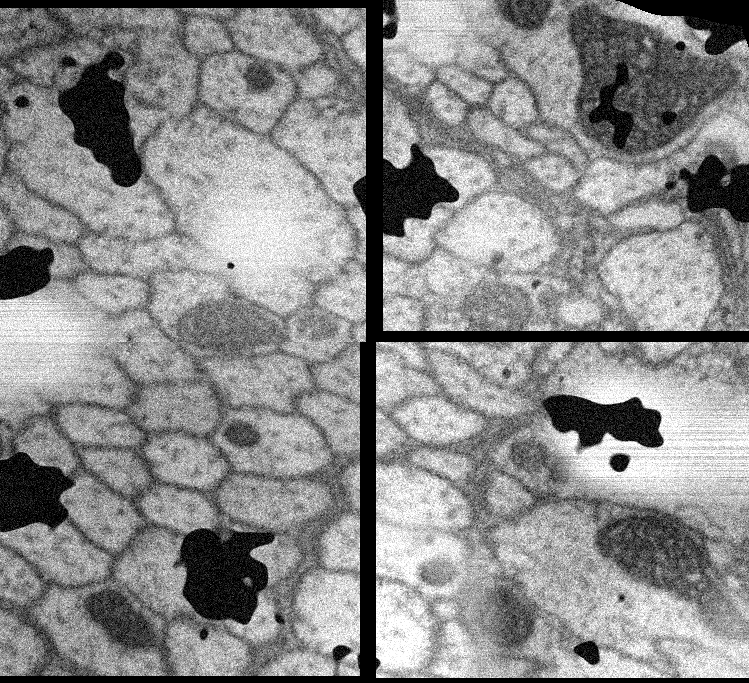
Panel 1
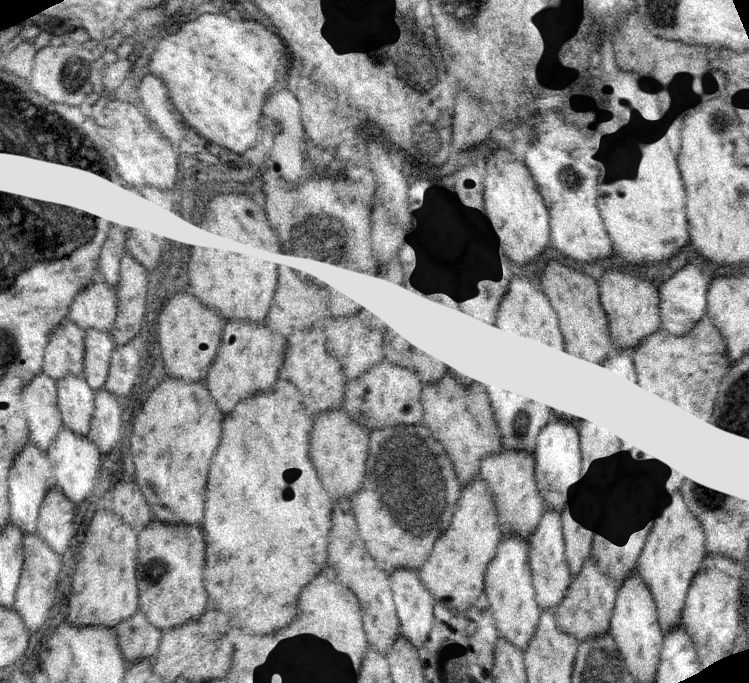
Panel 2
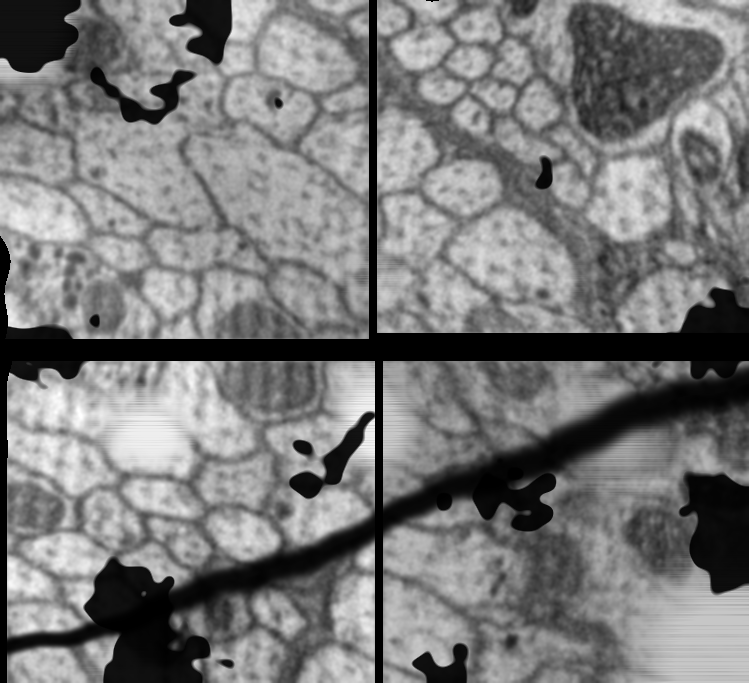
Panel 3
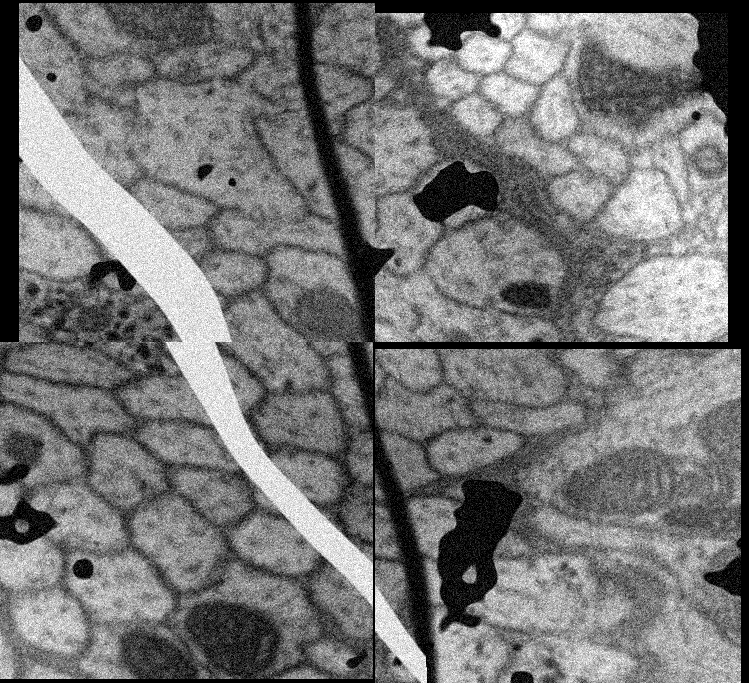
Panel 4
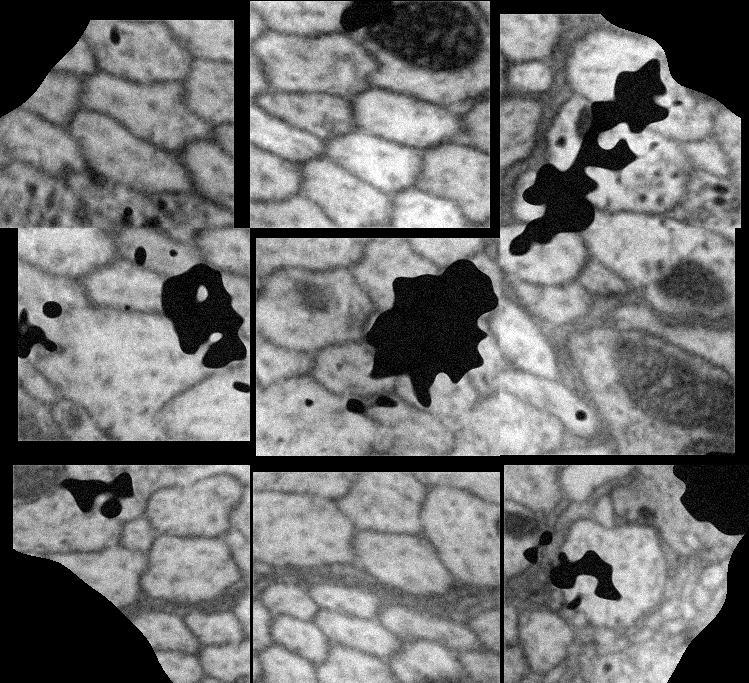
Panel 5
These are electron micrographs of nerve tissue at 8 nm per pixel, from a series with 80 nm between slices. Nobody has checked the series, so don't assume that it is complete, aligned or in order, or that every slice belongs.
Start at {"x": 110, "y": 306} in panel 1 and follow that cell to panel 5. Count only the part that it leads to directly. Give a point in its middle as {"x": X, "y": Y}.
{"x": 236, "y": 249}

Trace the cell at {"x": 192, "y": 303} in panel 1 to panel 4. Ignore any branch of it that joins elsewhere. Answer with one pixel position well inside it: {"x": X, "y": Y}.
{"x": 318, "y": 294}

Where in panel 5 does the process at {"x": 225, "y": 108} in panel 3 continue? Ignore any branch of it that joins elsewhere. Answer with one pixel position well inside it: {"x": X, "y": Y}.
{"x": 202, "y": 508}

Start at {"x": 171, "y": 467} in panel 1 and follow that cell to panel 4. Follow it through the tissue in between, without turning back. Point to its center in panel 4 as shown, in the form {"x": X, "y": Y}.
{"x": 317, "y": 479}

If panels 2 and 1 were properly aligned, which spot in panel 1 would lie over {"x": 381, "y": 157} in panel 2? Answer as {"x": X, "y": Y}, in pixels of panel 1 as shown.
{"x": 538, "y": 408}

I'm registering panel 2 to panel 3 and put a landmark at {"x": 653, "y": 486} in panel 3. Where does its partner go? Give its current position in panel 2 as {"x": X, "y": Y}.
{"x": 424, "y": 2}

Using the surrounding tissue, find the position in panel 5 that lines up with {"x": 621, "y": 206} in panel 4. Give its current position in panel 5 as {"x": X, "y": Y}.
{"x": 520, "y": 627}

